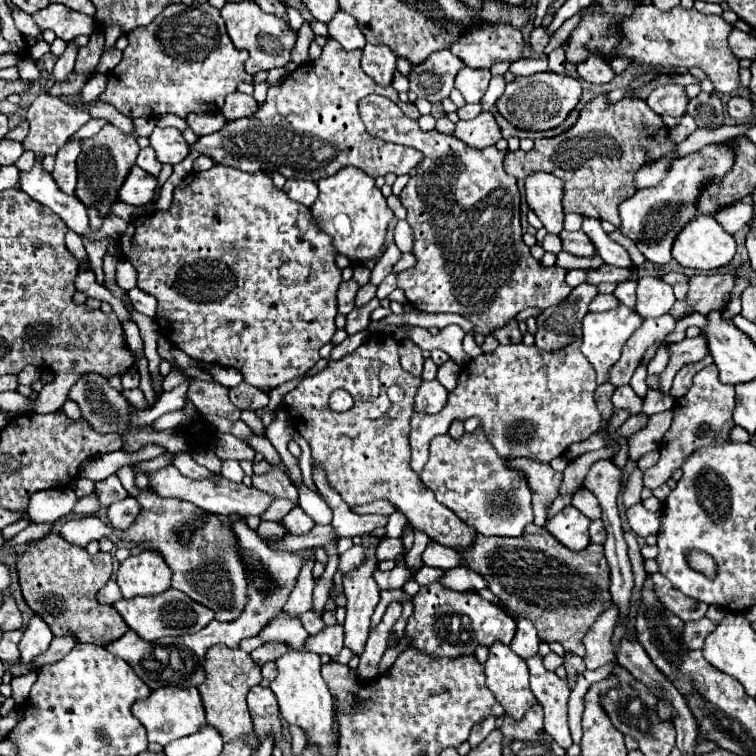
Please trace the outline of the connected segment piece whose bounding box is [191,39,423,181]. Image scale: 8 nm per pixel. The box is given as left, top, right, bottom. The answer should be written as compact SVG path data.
M329 39L317 61L301 65L281 85L269 87L265 103L251 117L227 121L221 131L199 137L191 145L191 153L199 151L219 165L229 165L245 173L281 173L285 179L303 181L319 181L343 167L357 167L369 177L387 173L405 175L419 167L423 153L375 139L367 133L357 103L371 93L385 95L409 119L419 119L413 103L403 103L393 87L379 87L365 75L361 69L361 49L345 51L337 41Z

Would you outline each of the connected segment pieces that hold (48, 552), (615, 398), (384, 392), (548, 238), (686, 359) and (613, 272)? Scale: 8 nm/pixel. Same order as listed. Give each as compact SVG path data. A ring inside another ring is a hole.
M49 533L17 557L17 571L27 605L49 623L55 637L71 635L77 643L107 645L109 641L123 637L129 629L111 605L101 605L95 599L95 593L111 575L109 553L97 553L91 557L85 549L67 543L59 533Z
M631 385L615 387L611 395L611 403L613 403L613 413L623 409L623 411L629 411L629 415L639 415L643 409L643 397L639 397Z
M381 333L381 343L377 339L369 339L353 355L347 355L339 361L331 361L321 373L305 375L293 391L283 395L283 407L293 419L297 431L311 447L313 469L325 469L329 485L337 489L337 493L351 509L357 505L371 503L375 499L389 499L397 509L407 515L409 523L415 529L425 531L431 539L451 549L465 549L471 545L475 531L469 529L469 525L461 523L461 519L453 515L445 505L437 503L433 491L423 485L419 473L415 473L409 465L409 421L413 417L413 397L417 395L419 383L419 377L405 373L399 365L399 341L389 333ZM337 389L349 391L355 401L353 407L343 413L335 413L329 409L329 395Z
M547 233L539 245L541 245L545 251L551 251L551 253L559 253L559 251L561 251L561 239L559 239L559 235L549 235L549 233Z
M697 335L697 337L693 337L693 339L683 339L681 343L675 343L675 345L671 347L671 361L669 361L667 369L659 375L661 393L669 393L671 381L673 381L675 373L677 373L685 363L701 361L707 353L709 353L709 345L705 345L705 339L703 339L701 335Z
M601 265L597 269L585 269L587 283L599 285L599 283L621 283L631 279L631 269L621 269L621 267L611 267L611 265Z

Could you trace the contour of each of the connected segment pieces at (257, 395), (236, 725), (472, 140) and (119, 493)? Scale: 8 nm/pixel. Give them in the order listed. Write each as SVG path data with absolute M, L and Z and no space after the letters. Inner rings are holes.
M239 383L235 387L229 389L229 399L237 409L259 409L265 407L269 403L269 393L265 393L263 389L257 389L249 383Z
M215 645L207 653L205 673L207 673L207 681L203 685L199 685L199 691L201 691L203 705L205 705L207 723L213 725L221 733L225 743L233 741L233 739L241 739L255 753L259 749L259 739L255 735L245 697L251 687L261 683L259 667L251 661L251 657L247 653L241 653L241 649L229 649L225 645Z
M483 111L475 119L469 121L459 121L453 135L467 143L469 147L485 149L495 145L501 139L501 129L493 117L493 113Z
M117 475L107 477L105 481L95 483L95 497L101 503L101 507L109 507L115 501L123 501L125 497L129 497L129 493L125 491L125 487L121 485Z

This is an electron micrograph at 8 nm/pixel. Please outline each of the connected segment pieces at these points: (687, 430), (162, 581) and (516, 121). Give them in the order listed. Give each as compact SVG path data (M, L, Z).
M709 365L705 369L701 369L695 377L693 377L693 385L687 391L687 395L683 399L679 399L679 403L675 403L673 407L673 425L669 427L669 431L663 437L663 443L659 447L661 457L659 461L649 467L643 473L643 483L649 489L657 489L661 487L673 473L673 469L681 467L681 461L691 455L695 449L705 447L705 445L717 445L723 441L729 441L729 431L735 425L731 419L735 407L735 391L733 385L723 385L719 381L719 373L715 365Z
M155 551L127 557L117 571L117 585L125 599L137 595L157 595L171 587L171 569Z
M535 73L529 77L515 77L511 83L507 83L495 107L517 129L545 131L561 125L569 115L569 111L577 105L579 97L581 97L579 79L557 73Z

